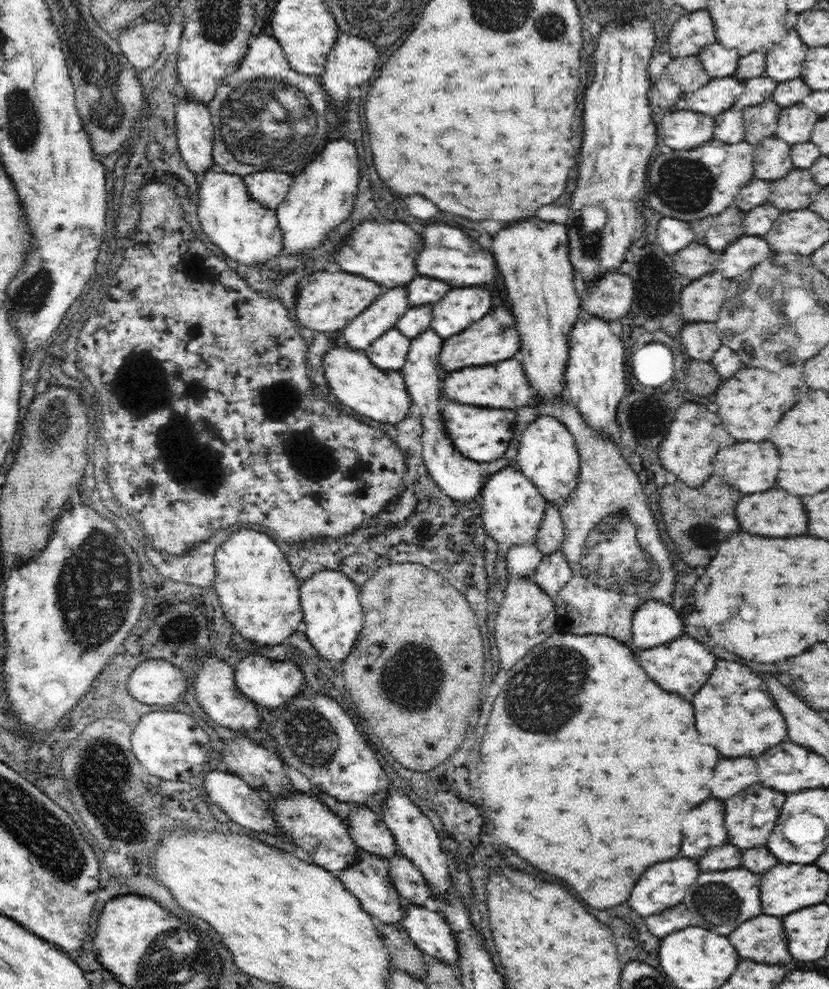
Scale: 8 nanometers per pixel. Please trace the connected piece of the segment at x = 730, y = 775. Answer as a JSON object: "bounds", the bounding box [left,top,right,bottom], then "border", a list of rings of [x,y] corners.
{"bounds":[710,756,758,800],"border":[[[740,756],[740,758],[724,758],[718,762],[710,788],[712,796],[726,800],[738,794],[738,790],[748,788],[758,780],[758,768],[752,758]]]}

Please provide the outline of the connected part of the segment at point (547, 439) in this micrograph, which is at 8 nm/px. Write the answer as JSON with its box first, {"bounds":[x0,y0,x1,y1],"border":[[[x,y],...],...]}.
{"bounds":[517,414,580,508],"border":[[[542,414],[528,424],[522,433],[517,461],[524,473],[547,502],[560,508],[576,491],[579,482],[580,459],[572,433],[553,414]]]}

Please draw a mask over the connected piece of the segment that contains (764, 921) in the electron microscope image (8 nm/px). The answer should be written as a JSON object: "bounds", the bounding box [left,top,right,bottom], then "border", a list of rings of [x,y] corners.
{"bounds":[730,914,792,964],"border":[[[760,914],[752,920],[740,924],[730,936],[732,946],[740,952],[740,958],[750,958],[756,962],[784,964],[792,962],[788,956],[788,940],[784,936],[782,920],[776,916]]]}

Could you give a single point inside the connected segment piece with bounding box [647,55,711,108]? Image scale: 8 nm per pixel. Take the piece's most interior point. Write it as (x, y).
(683, 75)

